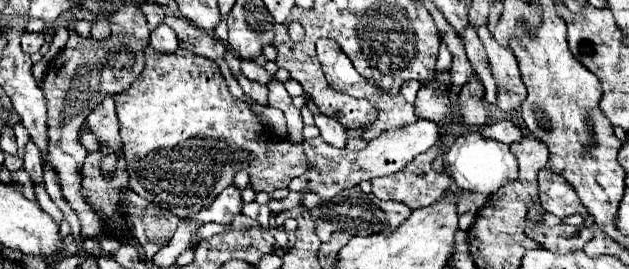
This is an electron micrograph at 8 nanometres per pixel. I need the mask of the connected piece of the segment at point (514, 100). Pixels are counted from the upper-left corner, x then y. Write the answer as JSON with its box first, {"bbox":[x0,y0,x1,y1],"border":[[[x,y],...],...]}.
{"bbox":[476,26,526,112],"border":[[[486,26],[478,28],[476,32],[484,44],[484,50],[488,54],[488,62],[492,68],[492,76],[496,80],[498,108],[502,108],[504,112],[518,110],[522,100],[526,98],[526,88],[520,78],[520,68],[518,68],[516,56],[508,48],[498,46]]]}

